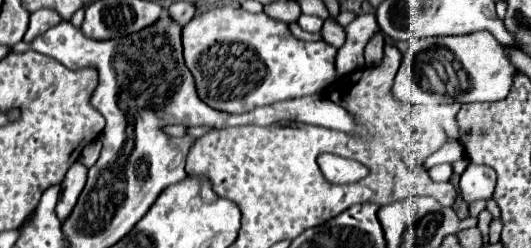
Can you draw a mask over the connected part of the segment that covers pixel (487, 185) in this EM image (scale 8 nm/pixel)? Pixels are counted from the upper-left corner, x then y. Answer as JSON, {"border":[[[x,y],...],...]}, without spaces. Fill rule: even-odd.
{"border":[[[470,163],[460,179],[462,197],[472,203],[476,199],[490,199],[496,187],[496,171],[488,165]]]}

